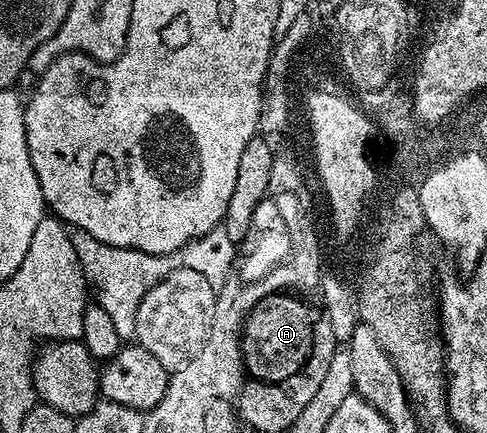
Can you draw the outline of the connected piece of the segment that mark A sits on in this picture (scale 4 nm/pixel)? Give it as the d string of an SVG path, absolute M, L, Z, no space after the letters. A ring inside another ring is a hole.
M273 293L259 300L247 315L241 333L245 370L261 384L284 382L298 373L312 350L312 315L298 299Z

